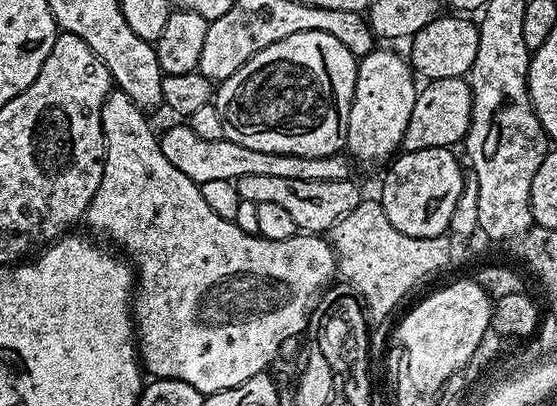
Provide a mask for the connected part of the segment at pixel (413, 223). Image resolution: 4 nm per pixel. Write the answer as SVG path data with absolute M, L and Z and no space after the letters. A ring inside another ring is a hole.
M448 147L405 151L388 164L389 172L381 183L379 200L399 233L413 238L433 238L449 231L451 213L459 205L467 176L465 171L461 172L461 163L453 154Z

